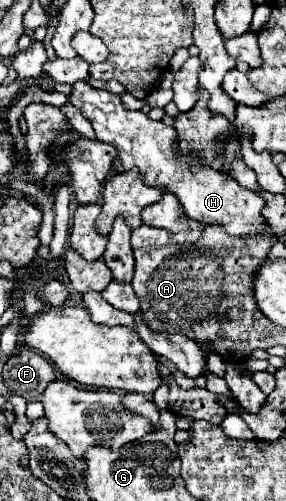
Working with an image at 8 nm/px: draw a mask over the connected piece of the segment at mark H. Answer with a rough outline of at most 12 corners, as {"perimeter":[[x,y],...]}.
{"perimeter":[[76,83],[96,139],[170,189],[190,219],[234,237],[270,233],[262,197],[176,159],[174,127]]}

